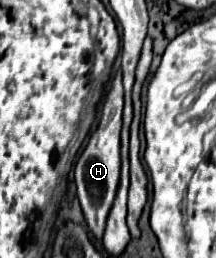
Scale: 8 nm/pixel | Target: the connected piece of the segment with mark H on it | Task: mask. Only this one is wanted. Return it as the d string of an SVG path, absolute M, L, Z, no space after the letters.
M115 72L111 78L111 88L103 100L101 116L97 128L91 132L89 142L85 150L81 152L77 164L75 164L75 184L77 184L77 196L87 220L87 226L95 238L103 236L105 230L105 218L111 210L111 204L115 200L117 184L119 184L119 132L121 132L121 112L123 112L123 86L121 86L121 72Z

